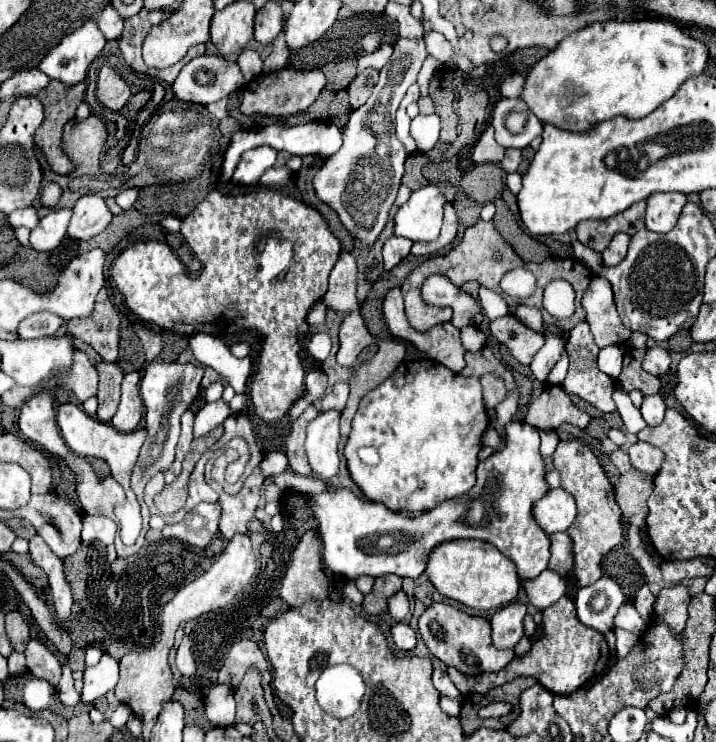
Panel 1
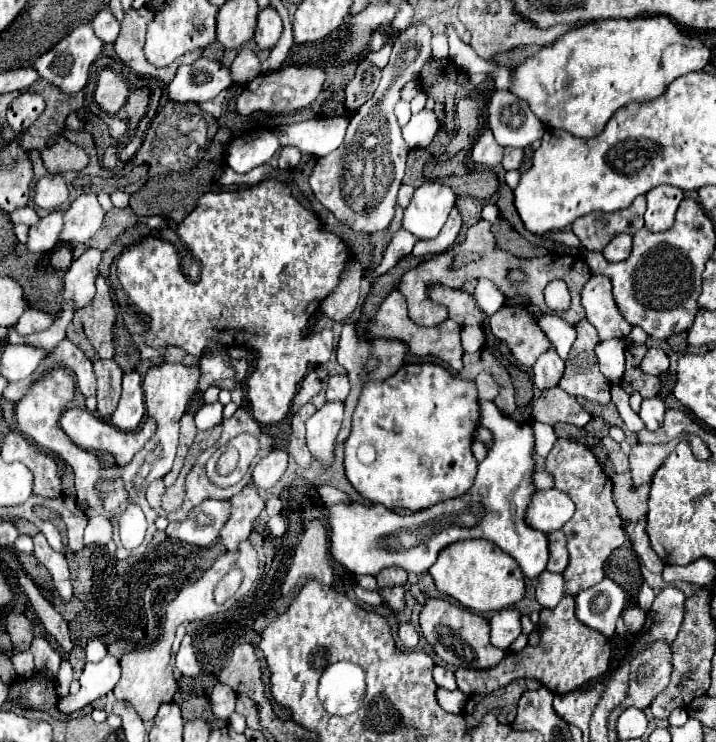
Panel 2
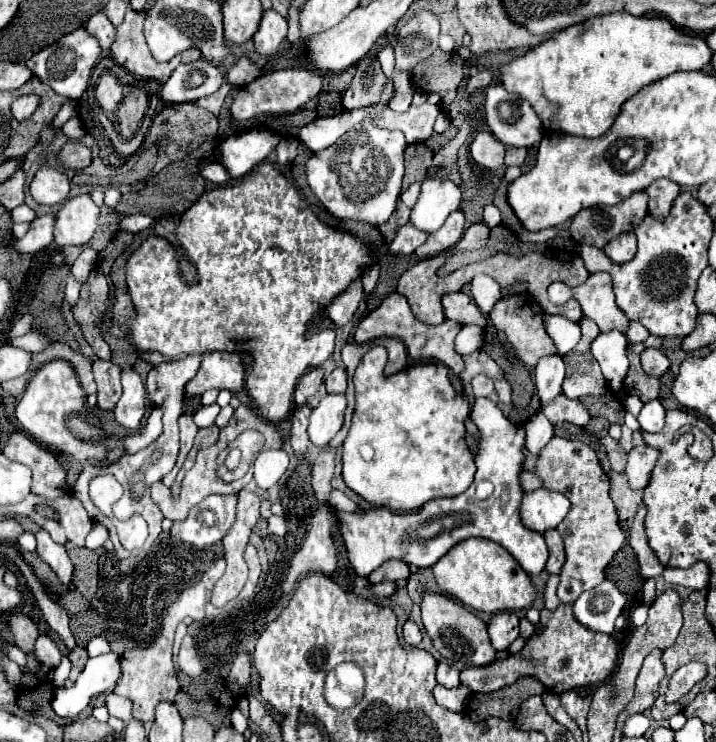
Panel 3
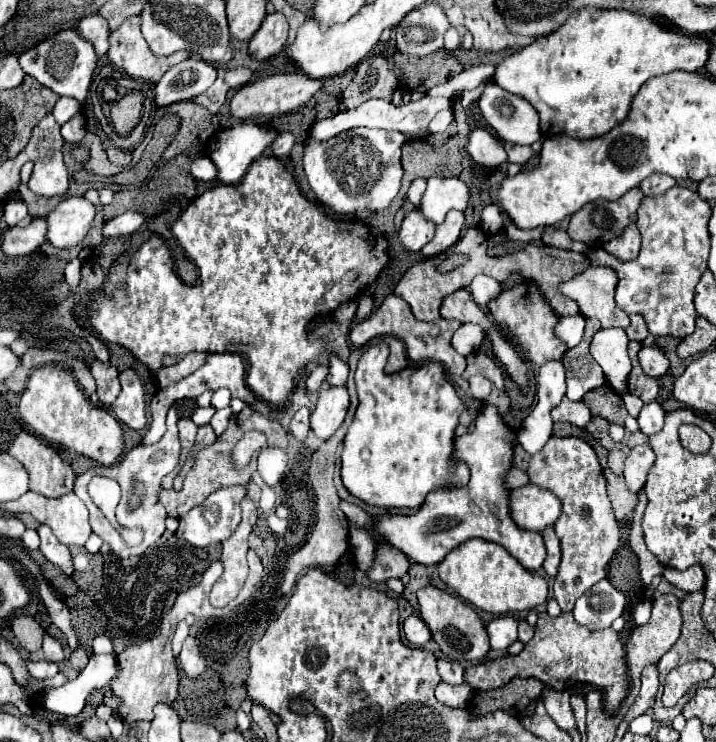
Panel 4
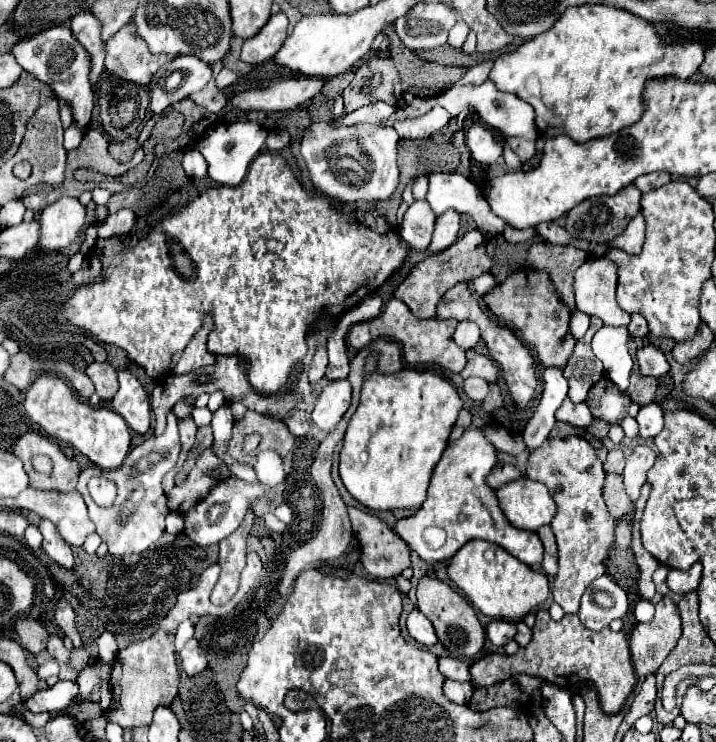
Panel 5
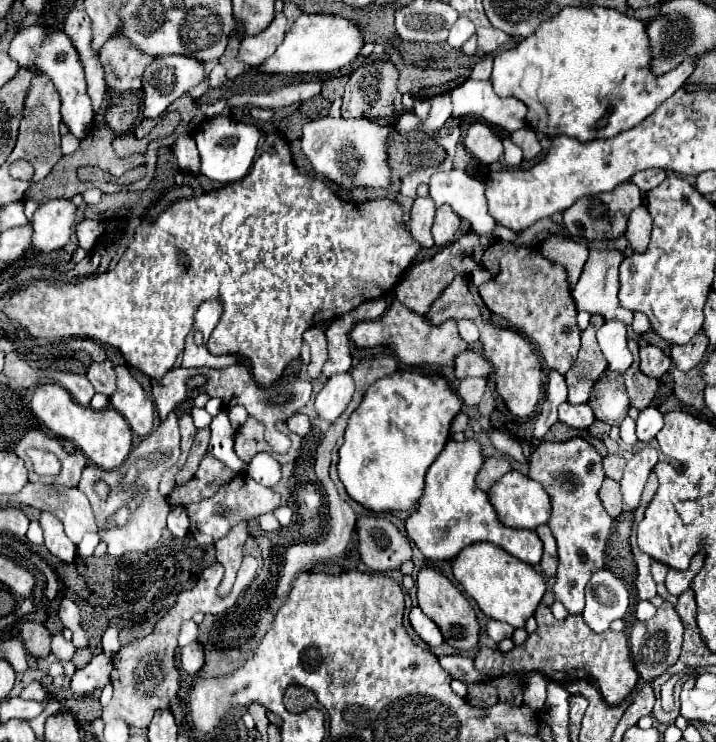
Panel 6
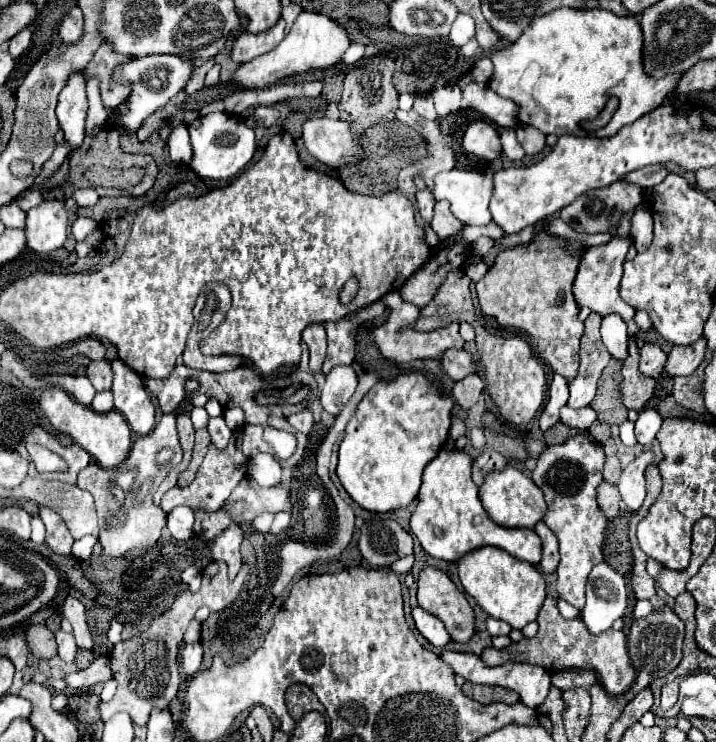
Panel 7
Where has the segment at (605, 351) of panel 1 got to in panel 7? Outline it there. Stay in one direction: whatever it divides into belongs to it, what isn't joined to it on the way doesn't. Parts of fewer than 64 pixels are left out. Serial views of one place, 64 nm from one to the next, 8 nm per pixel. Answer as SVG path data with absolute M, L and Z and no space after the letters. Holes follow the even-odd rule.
M608 314L602 318L602 340L608 348L608 352L616 358L616 360L624 360L626 356L626 322L618 316L618 314Z

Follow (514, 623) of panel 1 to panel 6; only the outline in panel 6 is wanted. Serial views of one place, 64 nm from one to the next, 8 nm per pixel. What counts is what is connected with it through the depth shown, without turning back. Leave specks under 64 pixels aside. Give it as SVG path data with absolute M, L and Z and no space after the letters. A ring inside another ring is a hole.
M490 620L486 632L488 632L488 636L490 636L494 642L500 642L500 640L504 640L504 638L510 638L512 632L514 632L514 628L512 628L510 624L506 624L506 622Z

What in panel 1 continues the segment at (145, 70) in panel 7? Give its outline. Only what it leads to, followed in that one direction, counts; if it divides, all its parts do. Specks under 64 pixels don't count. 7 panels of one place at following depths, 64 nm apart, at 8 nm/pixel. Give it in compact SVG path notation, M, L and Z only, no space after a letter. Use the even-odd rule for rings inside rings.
M204 54L182 66L172 84L172 92L178 100L206 106L230 96L242 84L244 78L236 62L226 62L222 56Z

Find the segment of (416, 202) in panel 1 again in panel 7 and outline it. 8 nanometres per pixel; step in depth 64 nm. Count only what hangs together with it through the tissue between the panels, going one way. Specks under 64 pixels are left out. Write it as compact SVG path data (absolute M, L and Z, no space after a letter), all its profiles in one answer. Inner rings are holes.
M460 168L440 172L434 180L434 198L448 200L452 204L452 214L464 226L484 226L492 222L488 212L488 202L494 190L492 174L492 168L488 168L488 172Z

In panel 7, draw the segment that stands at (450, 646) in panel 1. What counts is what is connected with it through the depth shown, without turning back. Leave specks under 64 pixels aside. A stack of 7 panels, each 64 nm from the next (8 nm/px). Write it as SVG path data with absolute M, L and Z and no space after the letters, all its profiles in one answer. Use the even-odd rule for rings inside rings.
M424 568L418 578L418 604L438 616L454 642L468 642L474 634L474 612L446 572Z

